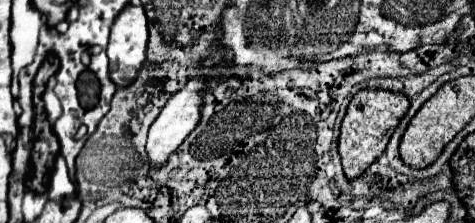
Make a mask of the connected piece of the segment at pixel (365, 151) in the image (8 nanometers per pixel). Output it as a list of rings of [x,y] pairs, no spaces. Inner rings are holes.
[[[363,89],[359,91],[345,113],[345,119],[341,123],[341,135],[339,135],[339,155],[341,155],[341,165],[343,173],[349,181],[357,179],[361,173],[367,171],[367,167],[377,161],[393,131],[397,129],[399,121],[409,109],[409,99],[401,93],[389,93],[389,91],[379,91],[379,89]]]

